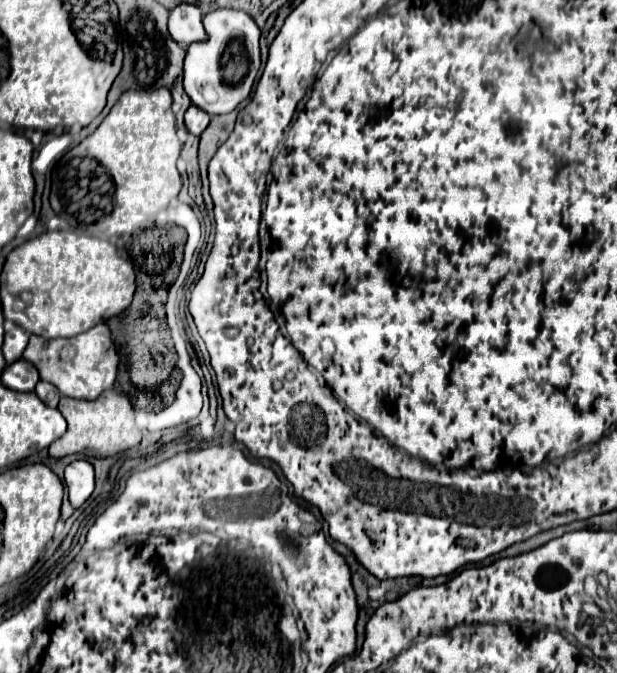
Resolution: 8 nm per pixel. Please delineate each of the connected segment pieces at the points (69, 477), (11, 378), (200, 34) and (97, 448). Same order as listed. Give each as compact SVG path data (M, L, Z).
M75 460L65 468L65 484L73 508L79 508L95 488L93 466L87 460Z
M17 360L15 364L7 364L1 376L1 384L11 388L11 390L21 390L21 392L33 392L35 384L39 382L39 372L37 368L27 362L27 360Z
M179 4L169 14L169 32L175 42L191 44L195 40L205 40L207 34L201 24L201 10L195 4Z
M103 392L97 400L77 400L61 396L59 412L67 420L67 432L49 446L53 458L63 458L69 454L85 454L93 458L113 456L121 450L133 448L141 442L141 432L135 426L133 404L127 396L117 392Z

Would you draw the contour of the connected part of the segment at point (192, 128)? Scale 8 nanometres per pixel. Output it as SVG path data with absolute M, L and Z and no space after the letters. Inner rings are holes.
M189 106L189 110L185 112L185 126L191 134L199 136L207 126L209 126L209 116L207 112L203 112L201 108L195 108L195 106Z

